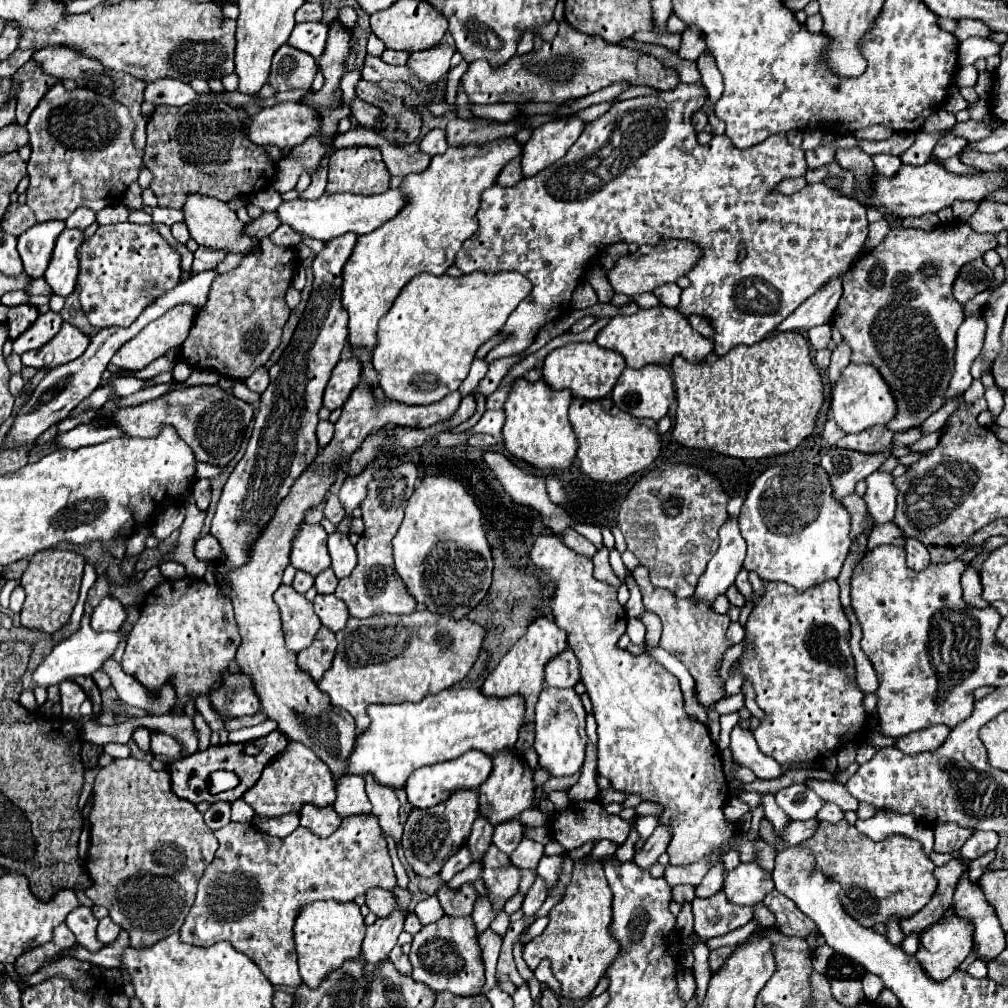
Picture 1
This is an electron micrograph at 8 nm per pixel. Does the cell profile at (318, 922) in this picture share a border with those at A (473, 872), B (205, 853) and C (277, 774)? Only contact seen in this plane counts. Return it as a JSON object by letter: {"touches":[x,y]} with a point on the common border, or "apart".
{"A":"apart","B":"apart","C":"apart"}

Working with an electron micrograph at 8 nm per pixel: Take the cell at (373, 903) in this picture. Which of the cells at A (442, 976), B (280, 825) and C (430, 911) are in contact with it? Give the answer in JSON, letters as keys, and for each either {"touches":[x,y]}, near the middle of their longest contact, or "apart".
{"A":"apart","B":"apart","C":"apart"}

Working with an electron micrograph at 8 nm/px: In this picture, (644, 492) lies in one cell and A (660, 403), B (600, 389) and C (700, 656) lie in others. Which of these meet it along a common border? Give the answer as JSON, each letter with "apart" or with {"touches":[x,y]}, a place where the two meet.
{"A":"apart","B":"apart","C":{"touches":[662,587]}}

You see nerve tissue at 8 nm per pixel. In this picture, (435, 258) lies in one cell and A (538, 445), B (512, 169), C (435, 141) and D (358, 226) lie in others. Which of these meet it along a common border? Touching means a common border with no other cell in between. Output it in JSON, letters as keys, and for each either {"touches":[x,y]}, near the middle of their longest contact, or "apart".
{"A":"apart","B":{"touches":[505,165]},"C":{"touches":[439,153]},"D":{"touches":[392,217]}}

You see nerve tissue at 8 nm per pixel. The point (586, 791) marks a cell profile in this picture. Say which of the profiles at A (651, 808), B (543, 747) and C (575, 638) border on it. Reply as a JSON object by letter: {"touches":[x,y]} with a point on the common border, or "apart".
{"A":"apart","B":{"touches":[587,742]},"C":{"touches":[597,740]}}

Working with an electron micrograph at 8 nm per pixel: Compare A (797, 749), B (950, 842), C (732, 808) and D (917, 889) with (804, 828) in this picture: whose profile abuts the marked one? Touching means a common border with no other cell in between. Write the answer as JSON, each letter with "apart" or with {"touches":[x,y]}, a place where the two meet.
{"A":"apart","B":"apart","C":"apart","D":{"touches":[812,835]}}

